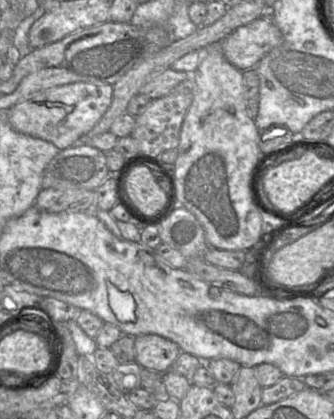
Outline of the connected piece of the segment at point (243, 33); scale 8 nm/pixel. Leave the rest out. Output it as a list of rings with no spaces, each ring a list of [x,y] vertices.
[[[258,18],[240,26],[220,42],[224,57],[237,69],[254,68],[272,49],[282,43],[283,35],[274,21]]]

